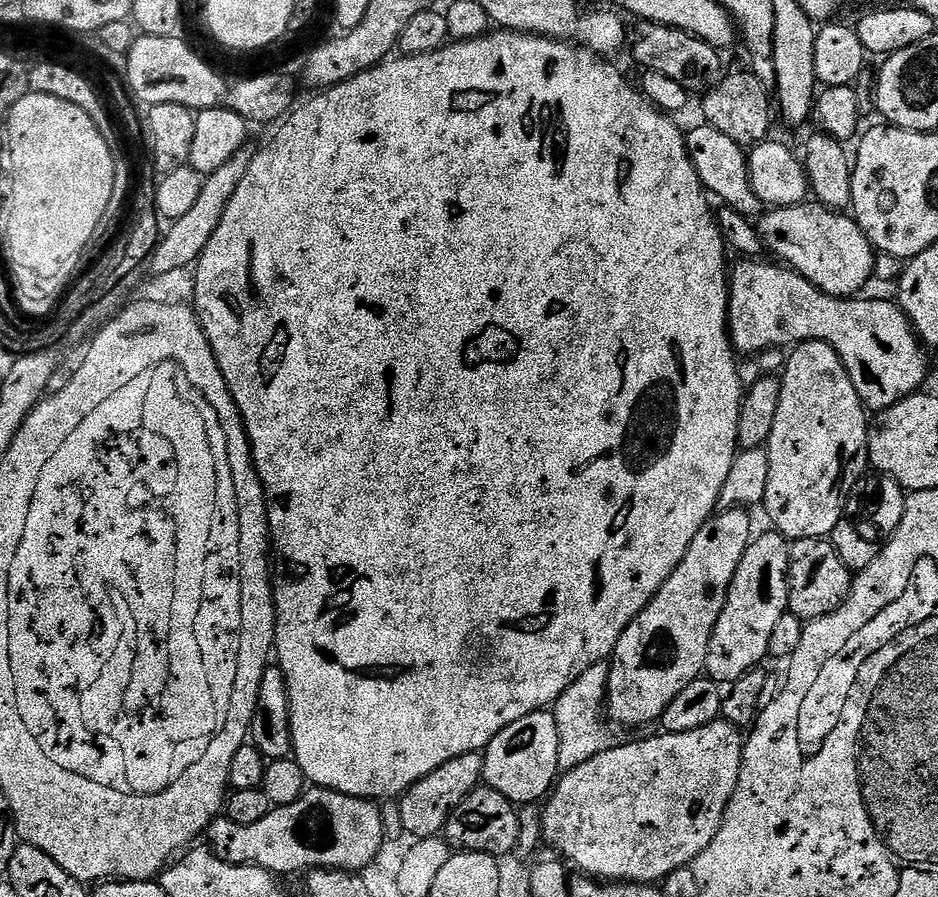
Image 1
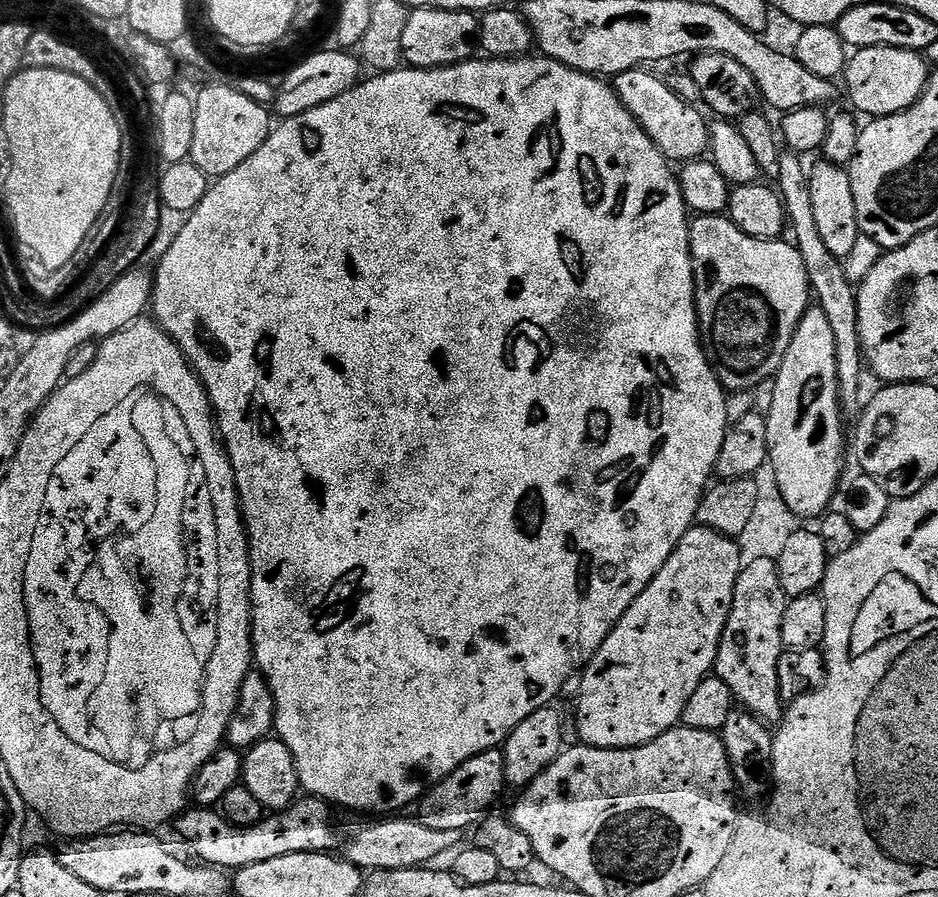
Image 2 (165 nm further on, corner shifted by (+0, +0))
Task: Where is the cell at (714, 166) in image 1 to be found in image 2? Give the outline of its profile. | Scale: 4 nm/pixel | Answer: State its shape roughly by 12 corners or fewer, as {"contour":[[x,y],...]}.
{"contour":[[643,67],[618,98],[669,162],[708,152],[701,110]]}

